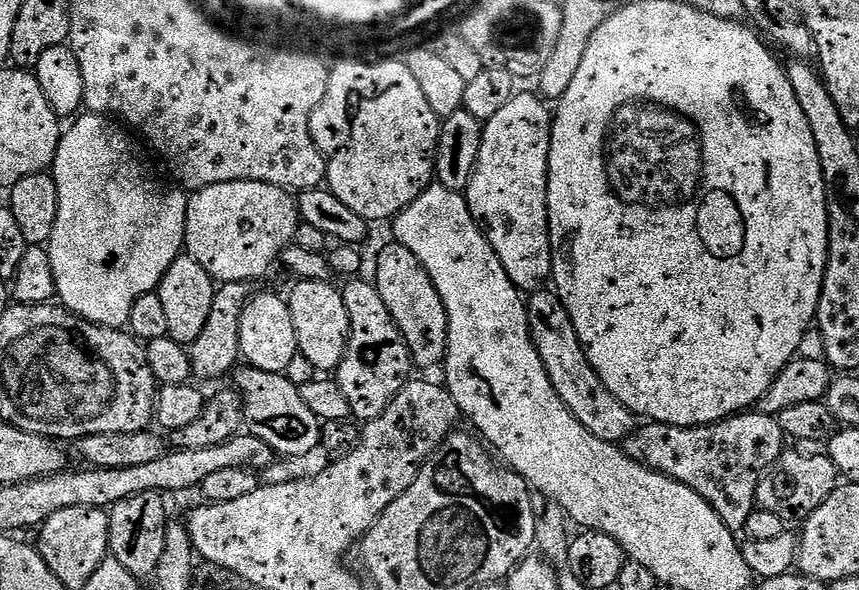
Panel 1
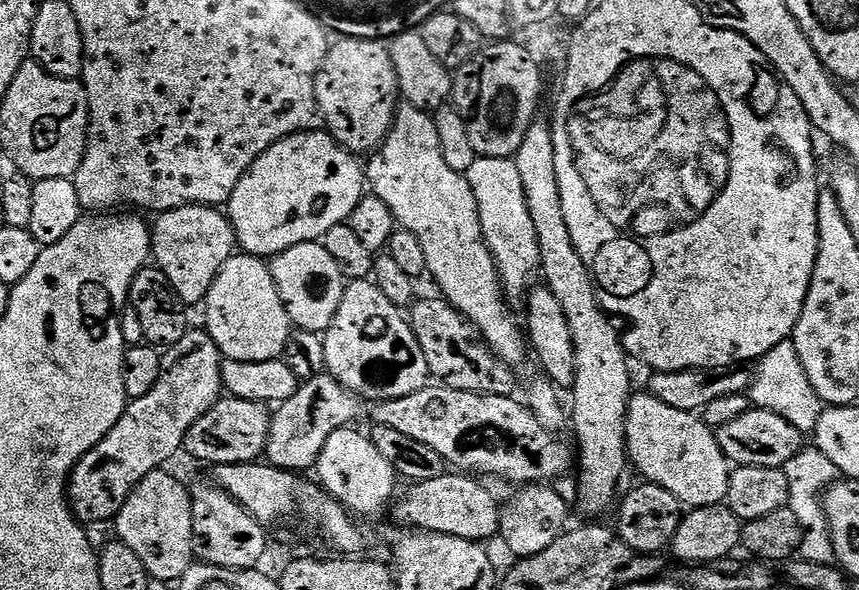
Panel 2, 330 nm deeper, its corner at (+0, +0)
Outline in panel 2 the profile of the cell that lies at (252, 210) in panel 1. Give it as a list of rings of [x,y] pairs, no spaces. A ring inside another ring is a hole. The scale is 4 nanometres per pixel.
[[[324,130],[296,132],[294,135],[287,136],[284,140],[278,141],[274,146],[270,146],[270,150],[263,152],[246,170],[246,174],[240,179],[238,186],[234,186],[234,194],[228,199],[226,215],[228,221],[232,223],[233,230],[236,232],[237,245],[249,256],[271,258],[282,254],[282,250],[290,250],[290,246],[323,241],[324,235],[330,230],[334,230],[334,226],[345,223],[349,219],[349,216],[351,216],[352,212],[366,195],[366,172],[362,164],[359,164],[356,160],[359,159],[349,152],[347,148],[343,148],[333,136],[328,135],[327,131]]]

